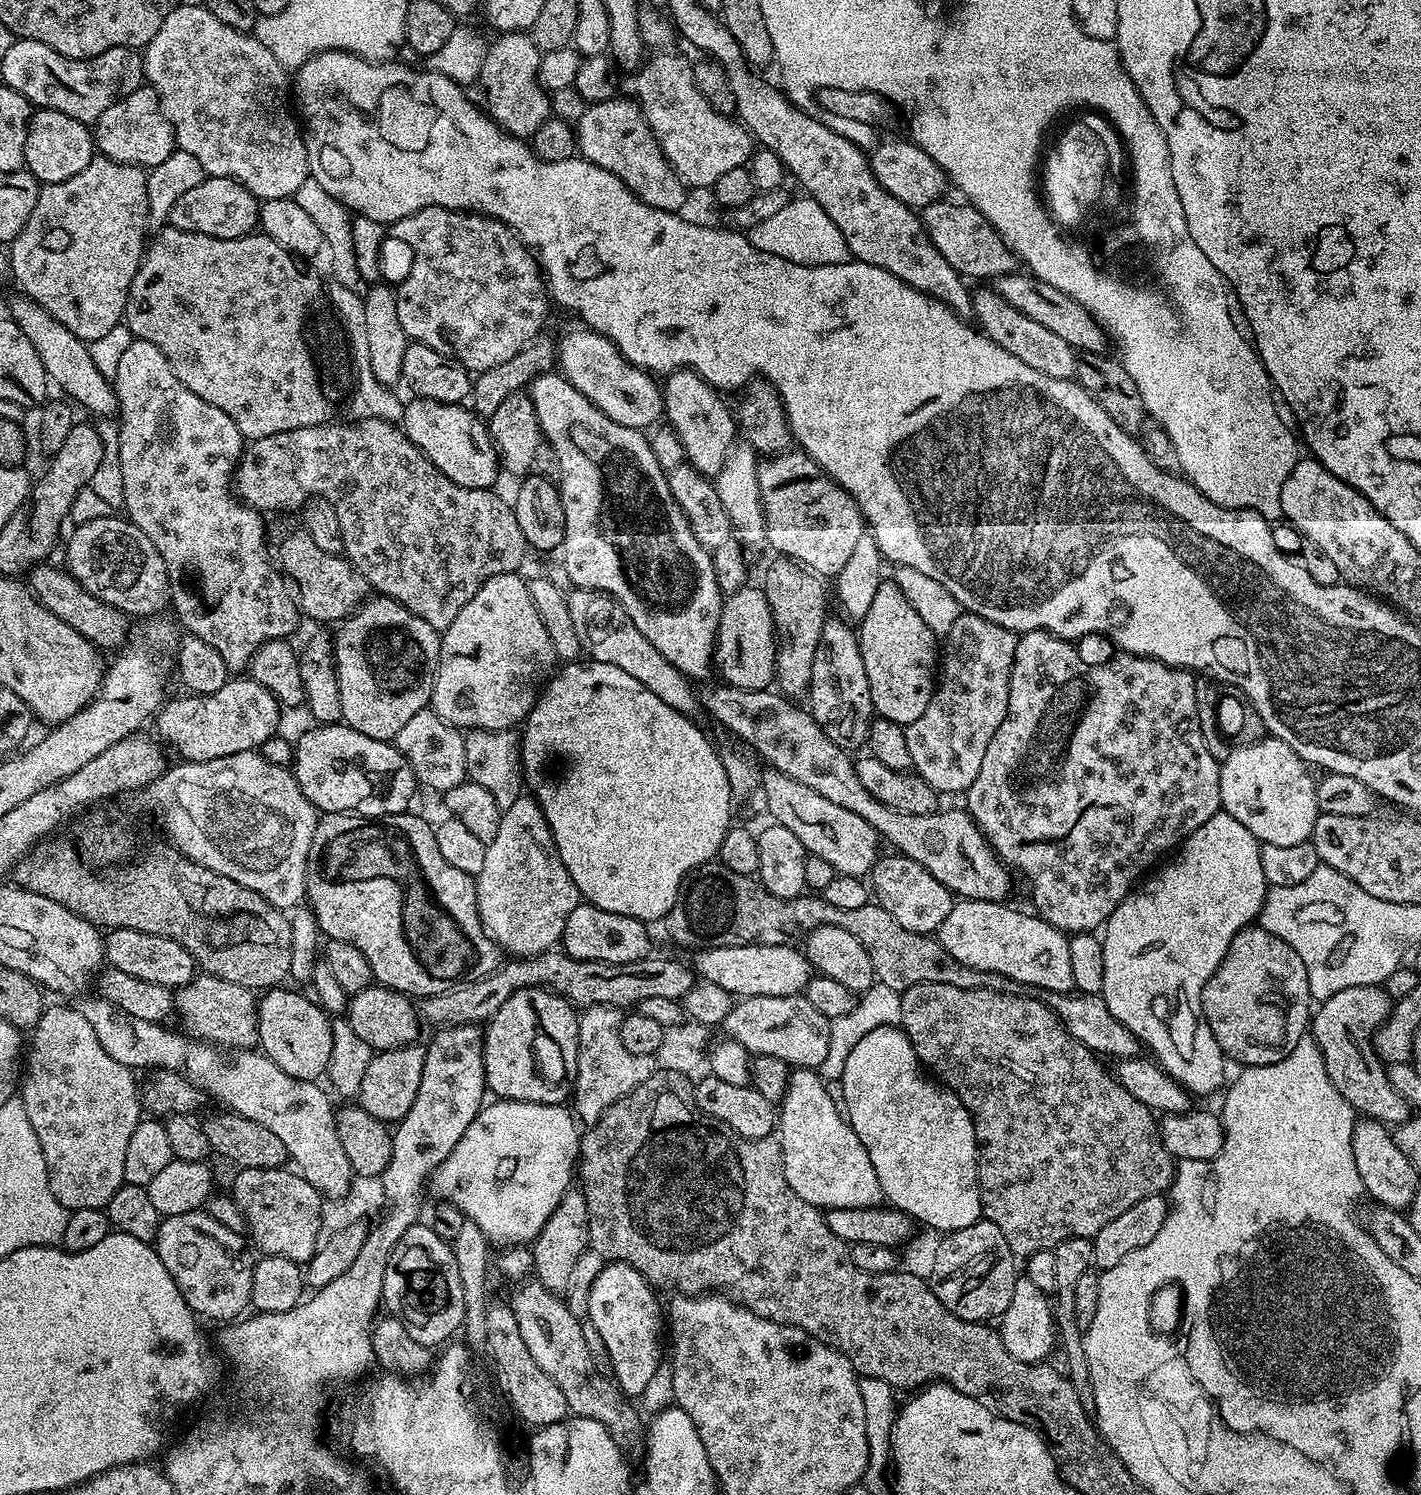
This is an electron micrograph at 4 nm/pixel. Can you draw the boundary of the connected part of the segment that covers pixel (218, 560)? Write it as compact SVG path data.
M133 339L132 344L126 346L122 358L118 358L118 370L114 377L114 387L120 430L120 465L122 466L122 480L124 482L123 509L126 511L127 519L132 521L134 526L138 526L139 530L142 530L154 542L154 546L158 548L158 552L166 564L168 579L171 583L170 604L173 609L176 607L176 613L174 614L182 625L183 631L187 635L197 636L207 645L212 646L225 659L226 666L233 673L243 673L240 671L243 668L245 671L251 665L254 654L267 640L282 640L291 637L290 634L295 630L296 623L302 620L302 613L293 593L289 589L289 593L284 589L285 581L279 575L276 577L272 573L271 566L264 561L265 517L257 509L245 504L234 491L236 465L240 463L240 455L245 450L245 438L238 430L238 426L234 426L234 422L230 417L222 414L222 410L218 410L218 406L210 406L210 402L198 398L198 394L194 394L176 377L170 362L166 362L162 350L158 350L158 346L154 346L154 342Z

